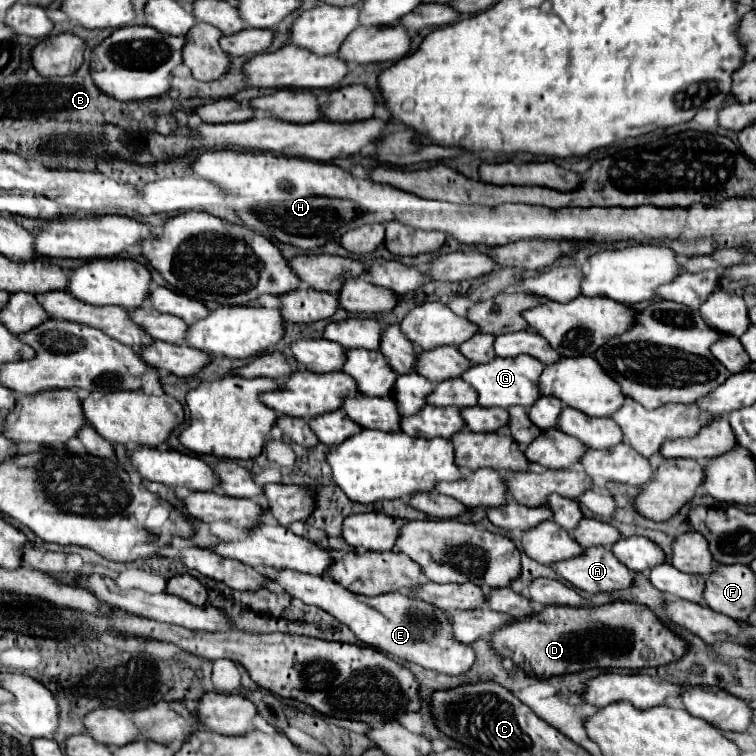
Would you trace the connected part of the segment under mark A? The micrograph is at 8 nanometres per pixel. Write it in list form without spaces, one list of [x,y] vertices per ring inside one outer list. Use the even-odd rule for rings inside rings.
[[[604,546],[584,548],[582,554],[552,564],[556,574],[584,592],[612,592],[632,584],[632,572]]]

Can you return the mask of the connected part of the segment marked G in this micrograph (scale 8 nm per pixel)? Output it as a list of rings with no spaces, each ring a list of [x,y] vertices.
[[[516,356],[516,358],[494,358],[488,364],[474,364],[464,374],[462,380],[468,382],[478,392],[478,406],[492,408],[508,408],[508,406],[524,406],[530,408],[534,400],[538,400],[540,392],[536,388],[538,376],[542,374],[544,366],[530,356]]]

